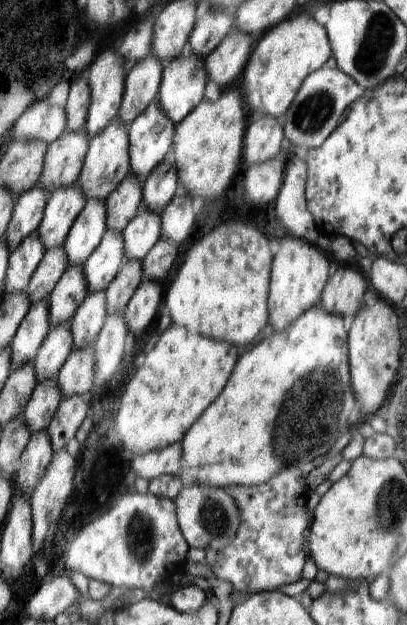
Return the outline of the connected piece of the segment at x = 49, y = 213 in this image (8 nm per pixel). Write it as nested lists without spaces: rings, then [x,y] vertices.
[[[81,184],[57,190],[49,199],[45,218],[39,228],[39,236],[49,250],[59,250],[66,245],[75,222],[87,206],[88,200]]]

